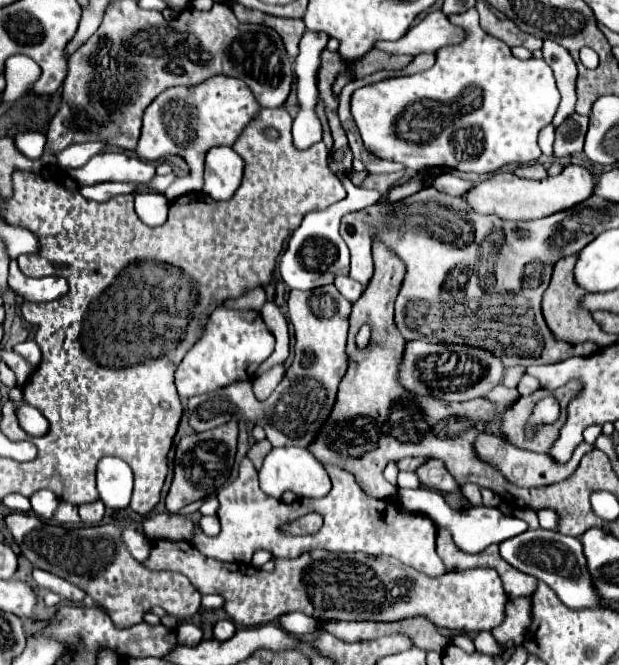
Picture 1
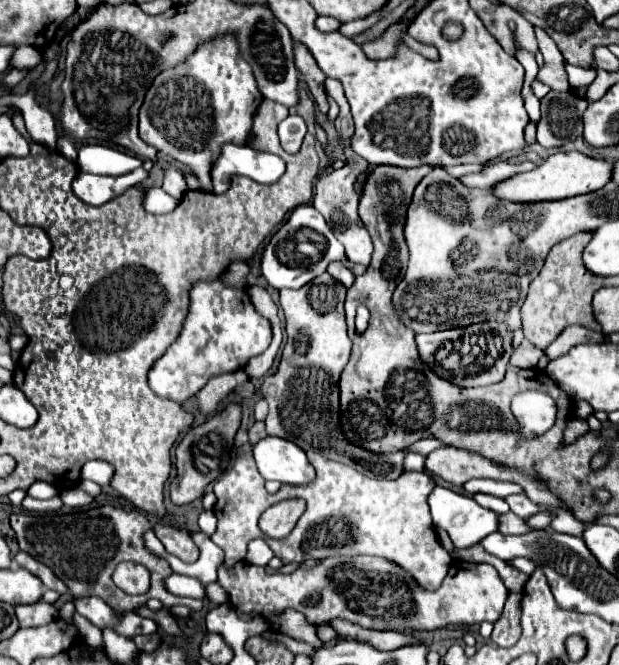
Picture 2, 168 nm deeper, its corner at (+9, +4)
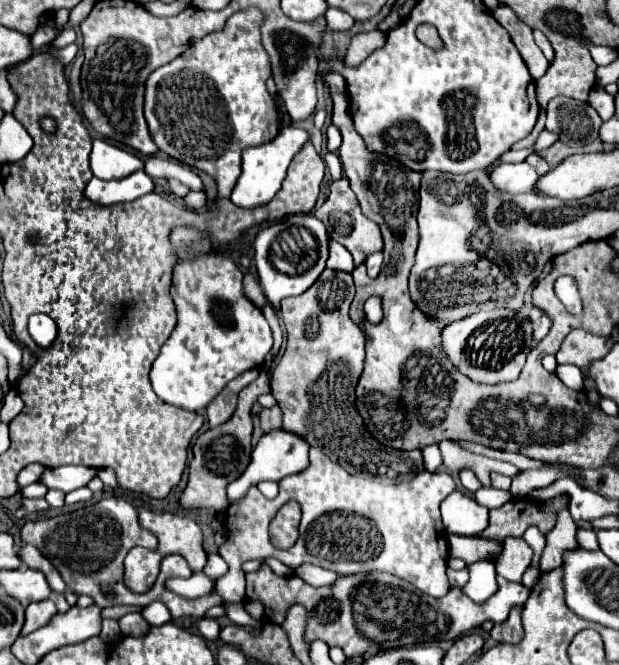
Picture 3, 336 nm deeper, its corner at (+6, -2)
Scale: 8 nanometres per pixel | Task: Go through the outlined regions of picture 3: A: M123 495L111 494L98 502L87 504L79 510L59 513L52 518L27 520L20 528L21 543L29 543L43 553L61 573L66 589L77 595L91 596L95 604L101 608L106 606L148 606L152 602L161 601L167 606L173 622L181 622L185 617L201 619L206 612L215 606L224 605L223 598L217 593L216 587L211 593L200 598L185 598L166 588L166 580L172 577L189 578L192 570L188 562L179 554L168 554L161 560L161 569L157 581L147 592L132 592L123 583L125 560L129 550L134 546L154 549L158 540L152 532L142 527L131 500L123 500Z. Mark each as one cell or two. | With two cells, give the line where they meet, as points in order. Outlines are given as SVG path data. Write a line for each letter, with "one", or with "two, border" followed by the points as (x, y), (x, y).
A: one

